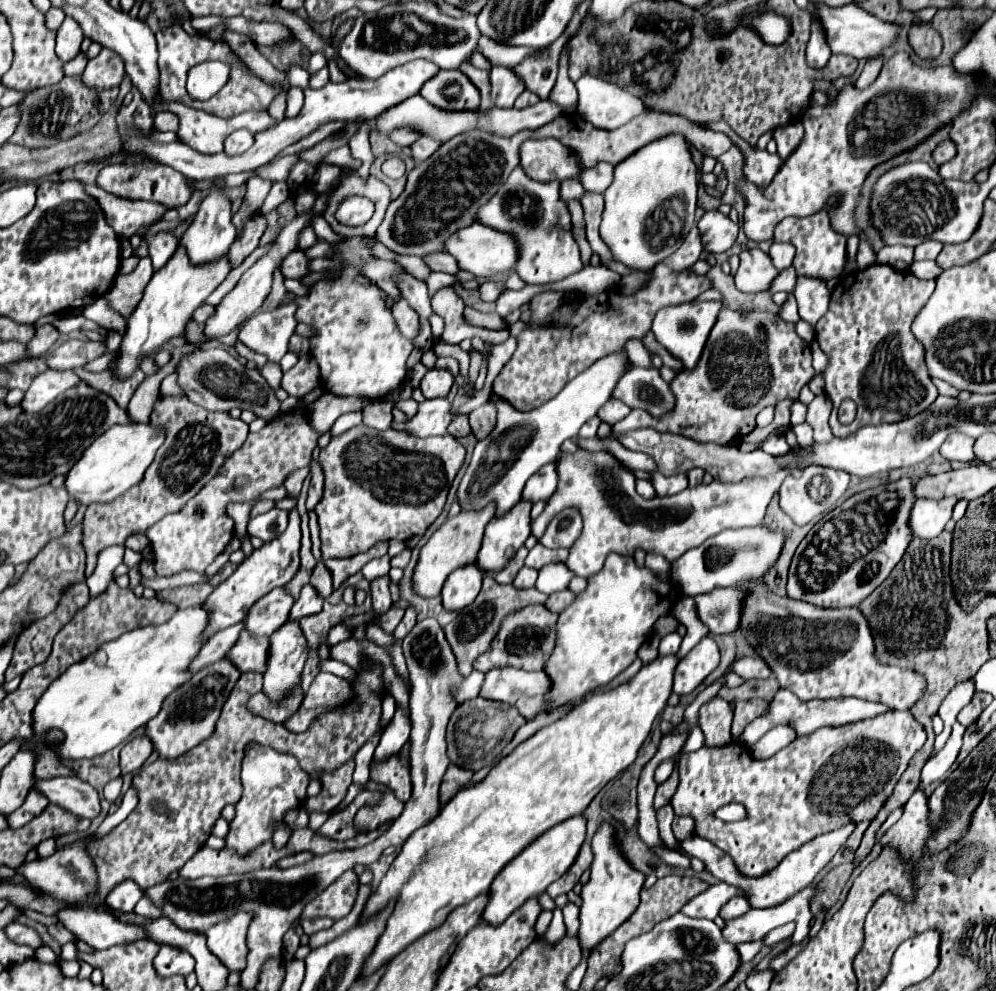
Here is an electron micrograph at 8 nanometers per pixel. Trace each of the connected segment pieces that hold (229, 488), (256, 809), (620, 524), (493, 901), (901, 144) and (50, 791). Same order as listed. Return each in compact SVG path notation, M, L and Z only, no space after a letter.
M303 411L281 413L259 433L251 433L243 447L223 463L223 469L219 469L205 489L201 489L181 511L163 517L145 533L153 543L157 575L173 575L181 569L205 573L233 539L233 519L227 515L227 505L259 499L265 491L281 487L293 471L309 467L317 439L319 433L309 427Z
M251 743L245 749L243 757L243 795L235 805L235 817L229 823L229 833L225 835L225 849L231 849L239 855L249 855L253 849L271 841L277 825L283 823L285 813L303 805L307 797L309 775L299 767L295 757L281 755L271 747Z
M561 451L557 457L557 473L557 491L547 501L543 513L533 521L531 533L539 539L555 515L569 507L577 509L583 517L583 533L571 547L569 569L579 577L591 577L599 573L609 553L633 555L641 547L645 553L663 555L669 563L673 563L687 549L699 547L703 541L707 541L707 537L713 537L723 529L759 525L763 521L771 495L781 487L783 479L789 473L799 477L799 469L783 469L771 477L745 477L741 483L725 485L719 481L713 481L709 485L701 483L673 497L643 499L635 491L637 477L633 471L609 451Z
M579 815L579 817L571 817L571 821L563 821L563 825L555 825L551 833L543 833L539 841L533 841L531 845L527 845L523 853L513 857L511 863L507 863L503 871L497 873L489 889L489 901L481 915L481 921L487 925L501 925L527 899L543 893L555 879L559 879L569 869L583 841L585 841L585 817Z
M895 53L883 65L879 77L873 81L871 87L859 91L853 85L847 85L839 91L833 105L811 107L803 115L805 137L803 137L801 145L795 149L795 153L781 165L779 173L775 175L775 179L771 181L771 185L765 191L757 189L749 181L739 183L739 189L741 189L741 193L745 195L745 201L747 201L743 224L745 235L749 239L757 241L757 243L773 239L775 227L785 217L789 217L789 215L795 215L795 217L811 215L811 213L823 209L827 205L829 197L833 197L833 195L839 195L839 203L829 213L831 227L839 233L855 235L857 225L853 221L853 211L855 211L855 205L857 205L861 183L863 183L865 175L871 171L871 167L875 167L877 163L881 163L881 161L885 161L885 159L889 159L889 157L893 157L901 151L907 151L907 149L915 147L925 137L929 137L939 125L951 123L955 113L963 111L969 105L971 97L975 97L975 89L977 89L977 83L971 75L957 75L949 67L919 69L909 59L907 53Z
M75 775L35 779L33 789L43 793L51 803L71 811L73 815L85 817L85 819L93 819L101 811L97 791Z

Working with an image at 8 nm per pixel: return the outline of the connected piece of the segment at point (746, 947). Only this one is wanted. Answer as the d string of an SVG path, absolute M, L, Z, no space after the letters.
M761 941L757 943L743 943L743 945L737 945L737 953L741 957L741 961L751 961L761 949Z

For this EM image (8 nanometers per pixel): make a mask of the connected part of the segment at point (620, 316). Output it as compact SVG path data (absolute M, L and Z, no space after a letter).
M697 227L691 229L683 245L667 259L663 259L659 265L655 265L655 279L635 295L621 295L615 289L605 291L601 295L585 295L579 297L579 311L577 315L563 327L539 327L541 321L545 321L557 307L563 303L569 303L575 299L569 291L545 291L531 299L531 327L523 331L517 341L517 351L513 353L511 361L501 369L493 383L493 391L509 401L519 411L537 409L539 405L547 403L551 397L559 393L575 377L575 373L581 373L591 365L591 361L597 361L599 357L605 357L607 353L615 353L615 349L623 349L627 339L641 339L645 331L649 331L651 321L655 313L663 307L679 305L685 301L693 301L699 293L707 291L711 287L709 279L705 275L693 275L687 271L699 255L701 255L701 241Z

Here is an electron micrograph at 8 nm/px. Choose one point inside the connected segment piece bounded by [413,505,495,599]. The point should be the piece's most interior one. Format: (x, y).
(455, 544)

